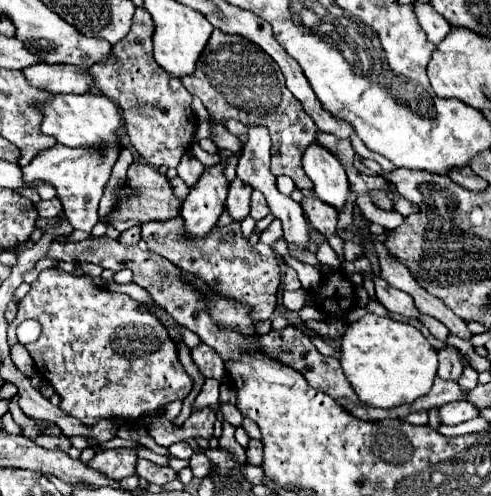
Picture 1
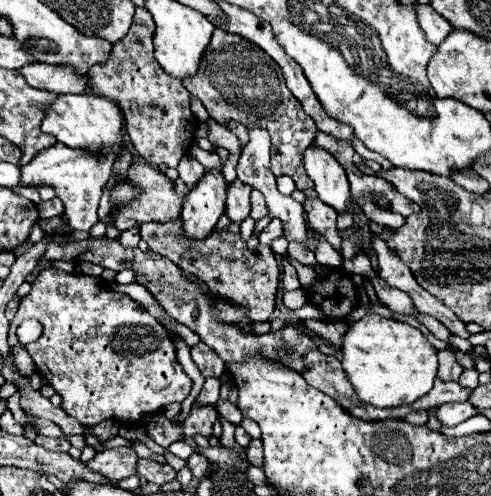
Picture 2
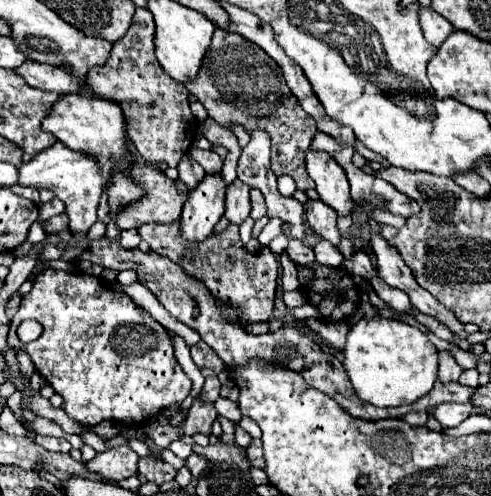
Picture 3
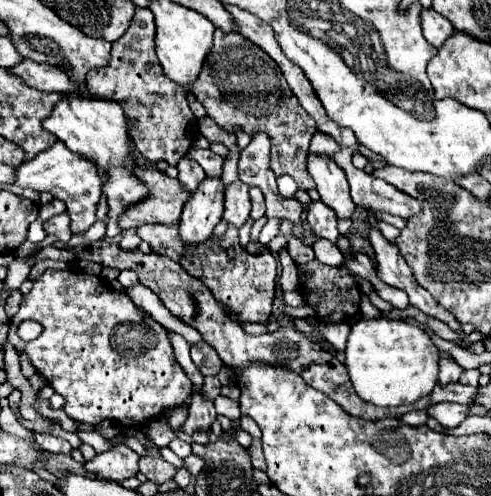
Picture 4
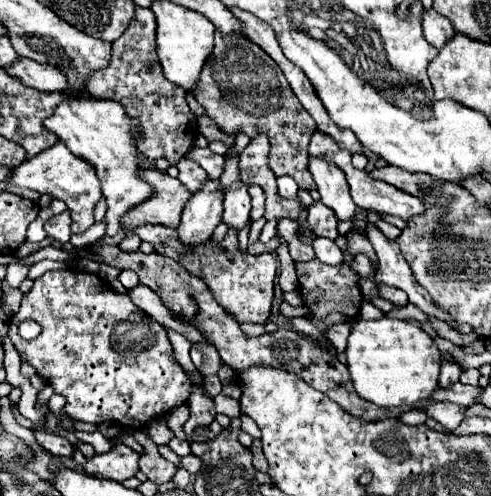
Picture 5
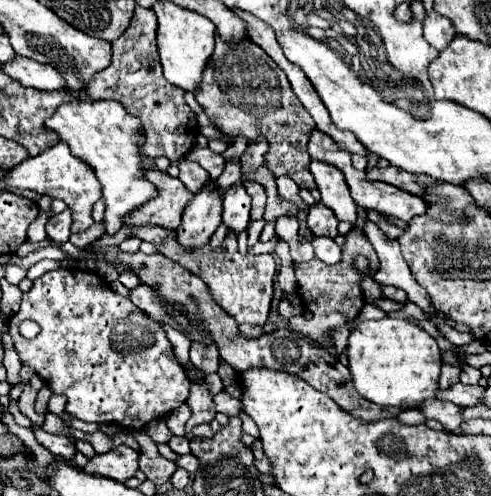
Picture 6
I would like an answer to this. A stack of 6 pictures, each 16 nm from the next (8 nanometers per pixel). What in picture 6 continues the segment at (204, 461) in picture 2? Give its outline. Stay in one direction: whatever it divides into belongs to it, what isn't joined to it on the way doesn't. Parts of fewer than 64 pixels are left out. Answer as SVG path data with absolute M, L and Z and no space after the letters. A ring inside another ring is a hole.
M186 454L186 456L178 458L178 466L186 468L190 474L196 474L198 468L200 468L200 460L196 456L192 456L192 454Z

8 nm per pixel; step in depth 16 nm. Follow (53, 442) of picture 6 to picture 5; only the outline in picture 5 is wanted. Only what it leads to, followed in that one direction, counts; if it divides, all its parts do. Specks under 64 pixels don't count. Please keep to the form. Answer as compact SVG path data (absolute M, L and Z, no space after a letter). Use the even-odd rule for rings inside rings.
M34 432L34 436L36 436L36 442L38 442L44 450L48 450L48 452L52 452L52 454L72 456L72 452L74 452L72 444L70 444L66 438L60 438L60 436L54 436L54 434L48 434L48 432Z

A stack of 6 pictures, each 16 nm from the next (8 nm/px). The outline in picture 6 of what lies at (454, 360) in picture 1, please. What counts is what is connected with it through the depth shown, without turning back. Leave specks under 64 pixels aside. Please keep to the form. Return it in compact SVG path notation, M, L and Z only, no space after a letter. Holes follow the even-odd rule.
M442 364L442 374L440 374L440 388L448 388L452 384L458 382L458 376L460 376L462 368L460 366L454 366L454 364Z

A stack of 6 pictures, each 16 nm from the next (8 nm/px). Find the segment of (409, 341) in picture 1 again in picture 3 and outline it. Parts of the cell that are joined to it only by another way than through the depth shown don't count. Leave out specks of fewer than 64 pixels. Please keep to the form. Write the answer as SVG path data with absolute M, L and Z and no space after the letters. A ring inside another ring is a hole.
M364 316L350 326L342 352L344 370L358 398L380 408L414 404L432 390L438 378L438 350L420 328L400 320Z

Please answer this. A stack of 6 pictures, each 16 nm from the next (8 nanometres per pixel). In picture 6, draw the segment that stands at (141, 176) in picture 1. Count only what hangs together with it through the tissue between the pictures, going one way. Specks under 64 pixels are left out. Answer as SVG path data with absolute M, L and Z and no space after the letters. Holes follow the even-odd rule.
M144 170L144 178L150 184L156 184L158 196L144 204L144 208L136 208L132 216L128 216L128 224L124 226L164 226L178 228L182 220L182 210L192 198L192 192L178 180L160 170Z

